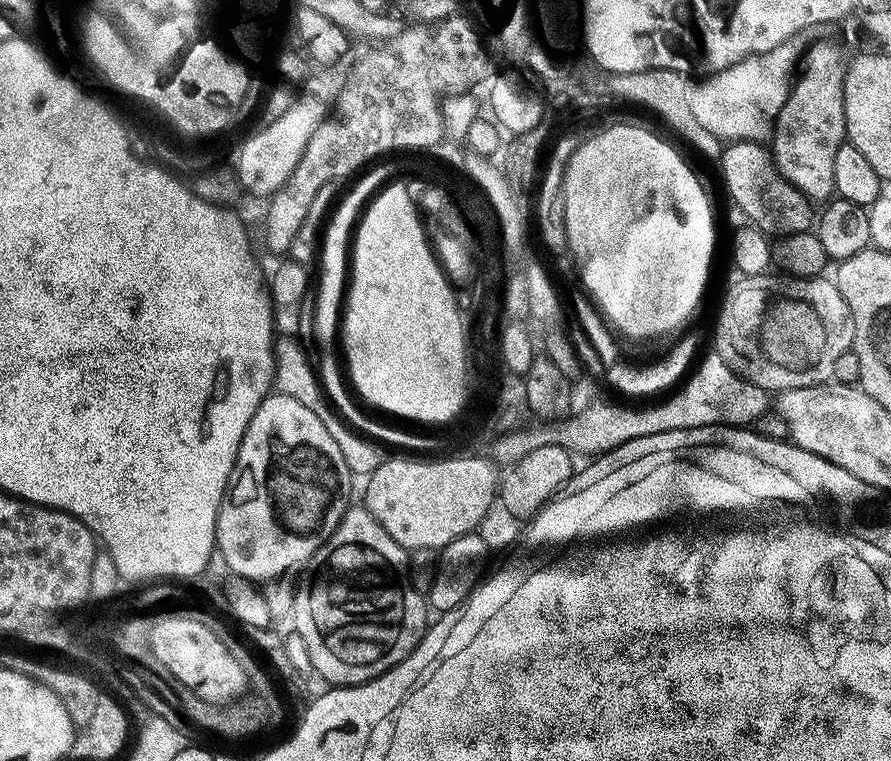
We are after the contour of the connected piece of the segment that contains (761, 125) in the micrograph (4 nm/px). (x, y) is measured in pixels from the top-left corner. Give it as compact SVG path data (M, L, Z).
M799 39L788 40L774 50L746 58L721 72L705 75L687 89L690 107L707 132L724 142L765 141L776 123L778 110L792 91L802 60Z

